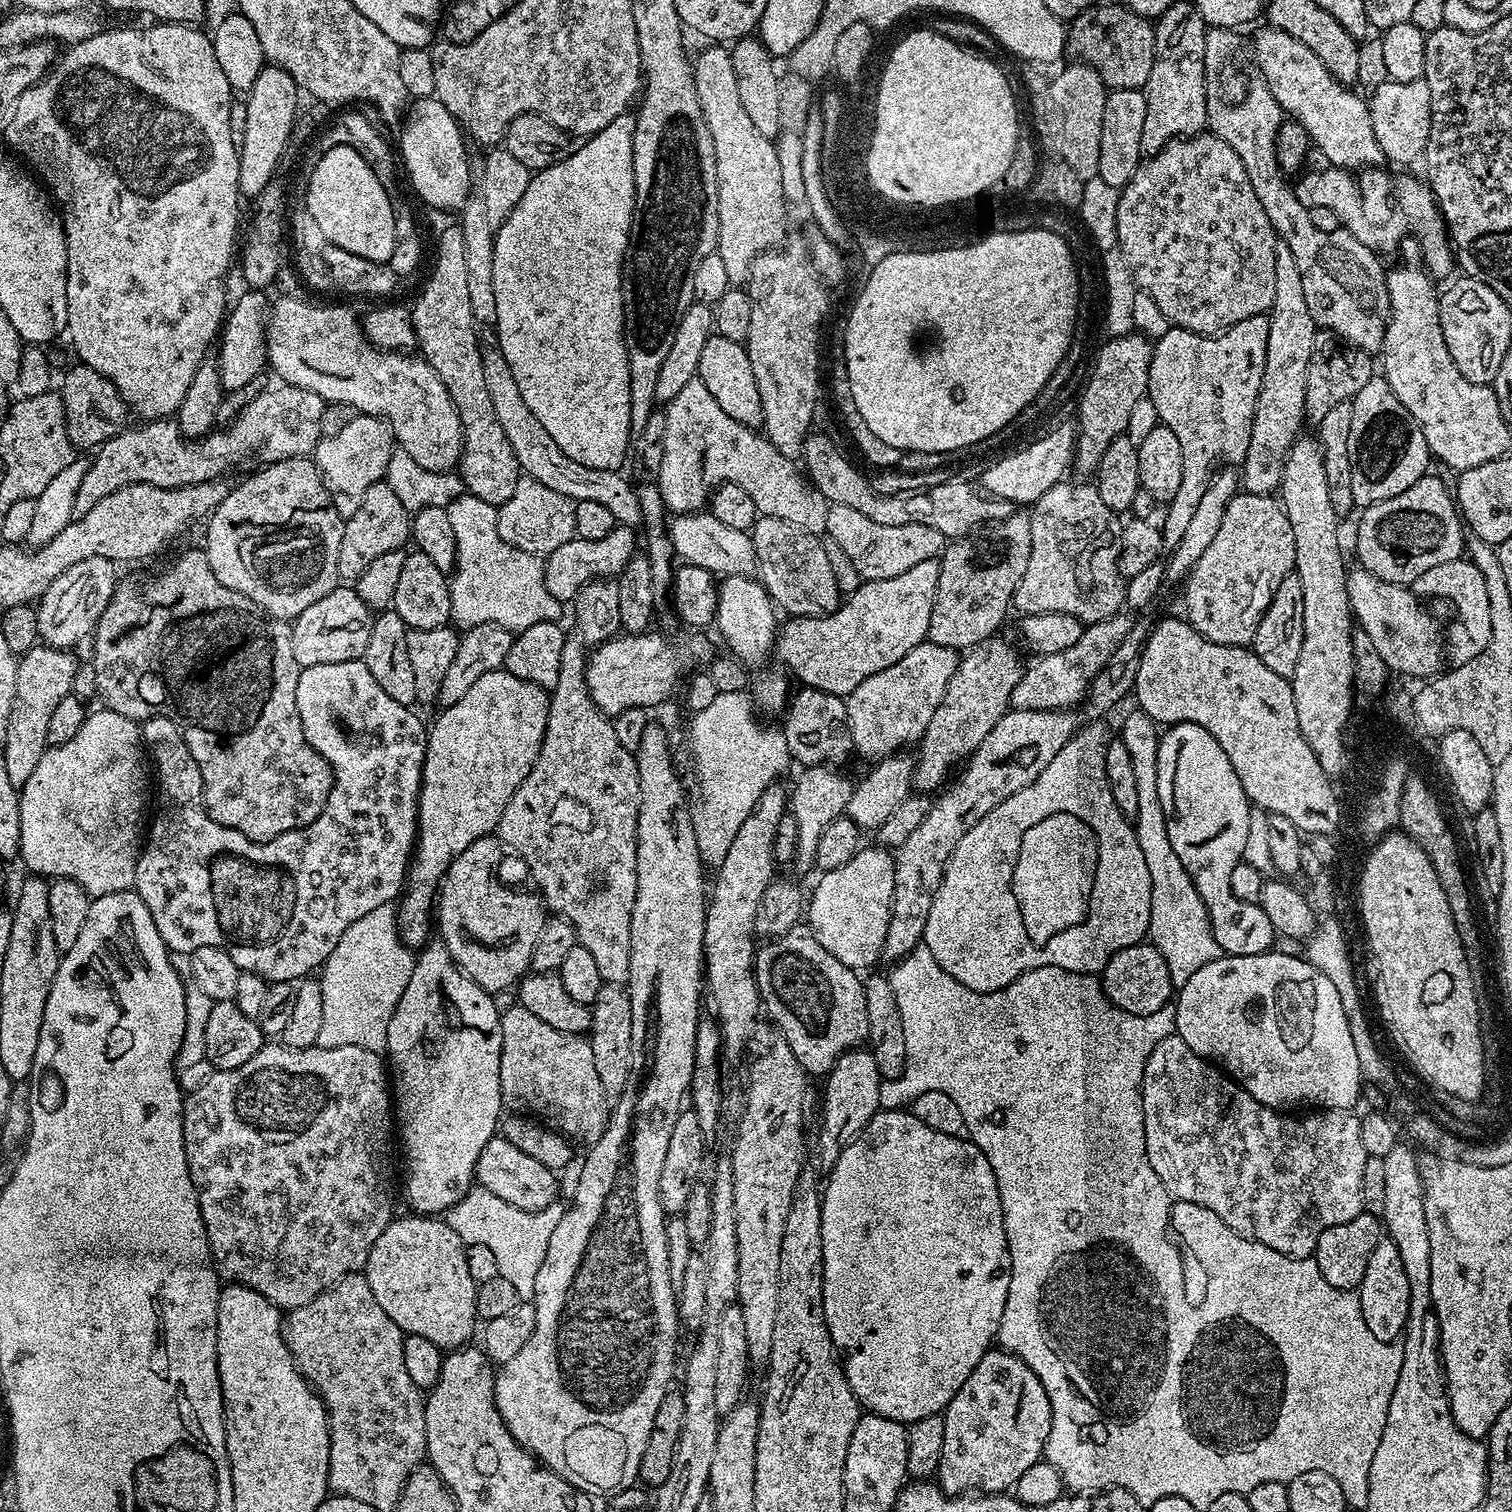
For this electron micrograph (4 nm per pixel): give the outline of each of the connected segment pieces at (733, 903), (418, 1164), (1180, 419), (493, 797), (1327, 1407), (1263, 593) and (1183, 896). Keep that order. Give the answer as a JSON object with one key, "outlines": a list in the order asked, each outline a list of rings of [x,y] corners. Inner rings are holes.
{"outlines":[[[[769,790],[754,806],[754,810],[742,822],[742,830],[734,834],[726,858],[715,869],[716,886],[712,890],[712,901],[706,904],[704,921],[704,959],[706,982],[712,986],[712,1000],[720,1011],[728,1028],[744,1028],[750,1015],[760,1012],[762,1001],[756,990],[754,975],[754,948],[752,940],[756,936],[754,918],[760,899],[768,885],[773,883],[772,847],[774,834],[781,817],[786,814],[786,796],[777,790]]],[[[442,942],[428,944],[421,950],[420,956],[413,963],[410,982],[406,982],[406,990],[402,990],[402,998],[398,998],[398,1006],[394,1006],[394,1014],[390,1018],[388,1027],[388,1046],[386,1060],[390,1065],[390,1095],[394,1101],[394,1128],[398,1133],[398,1144],[404,1147],[404,1164],[408,1167],[408,1182],[406,1184],[406,1196],[411,1206],[409,1208],[417,1215],[438,1216],[447,1213],[454,1205],[459,1203],[466,1193],[473,1187],[476,1174],[476,1163],[493,1136],[497,1135],[498,1125],[502,1120],[500,1112],[500,1100],[502,1101],[502,1089],[500,1086],[500,1052],[503,1050],[506,1037],[502,1034],[500,1018],[501,1009],[496,1009],[496,1004],[489,993],[484,992],[480,986],[474,983],[468,975],[460,971],[460,968],[452,960],[452,955],[446,950]]],[[[1267,315],[1251,316],[1219,334],[1188,332],[1185,328],[1172,326],[1167,329],[1169,332],[1161,334],[1160,341],[1151,349],[1146,396],[1154,402],[1160,423],[1174,430],[1182,446],[1182,486],[1178,486],[1178,494],[1166,504],[1168,517],[1162,523],[1165,545],[1177,545],[1185,534],[1196,505],[1206,493],[1210,477],[1225,466],[1243,461],[1247,454],[1255,403],[1258,402],[1266,366],[1268,323]]],[[[507,670],[482,674],[478,682],[462,694],[448,708],[443,709],[427,729],[428,745],[424,748],[424,767],[420,770],[418,795],[418,831],[414,836],[414,855],[406,872],[406,887],[398,900],[396,931],[405,948],[417,950],[428,940],[428,931],[434,928],[434,901],[448,867],[478,838],[493,835],[499,829],[500,819],[518,786],[530,774],[532,764],[540,752],[546,730],[548,702],[545,689],[526,682]]],[[[917,943],[913,948],[916,949],[913,952],[909,951],[904,960],[896,966],[897,969],[890,974],[894,998],[898,998],[898,1014],[902,1018],[904,1059],[902,1071],[895,1078],[892,1080],[881,1079],[878,1102],[881,1109],[900,1110],[911,1105],[912,1100],[918,1098],[918,1094],[926,1094],[926,1090],[942,1090],[942,1094],[954,1098],[958,1110],[962,1110],[962,1122],[967,1139],[976,1144],[978,1150],[982,1150],[982,1154],[986,1154],[986,1162],[990,1162],[990,1170],[994,1170],[994,1178],[998,1182],[998,1194],[1002,1202],[1006,1242],[1010,1250],[1010,1290],[1006,1294],[1006,1310],[1002,1310],[998,1344],[1003,1351],[1011,1353],[1028,1366],[1038,1378],[1038,1382],[1042,1384],[1042,1390],[1046,1392],[1046,1398],[1049,1399],[1049,1406],[1052,1411],[1052,1421],[1049,1426],[1049,1434],[1044,1439],[1042,1456],[1058,1472],[1065,1489],[1079,1490],[1087,1484],[1122,1482],[1125,1486],[1134,1489],[1132,1496],[1138,1498],[1138,1502],[1142,1505],[1150,1506],[1154,1502],[1158,1502],[1158,1498],[1177,1496],[1178,1498],[1186,1498],[1186,1502],[1190,1502],[1190,1506],[1194,1506],[1197,1510],[1206,1510],[1210,1506],[1210,1502],[1214,1502],[1214,1498],[1222,1498],[1222,1494],[1227,1492],[1246,1494],[1262,1482],[1287,1484],[1288,1481],[1298,1478],[1298,1474],[1306,1474],[1310,1470],[1322,1470],[1333,1476],[1342,1486],[1344,1502],[1349,1509],[1367,1509],[1368,1495],[1370,1494],[1370,1486],[1368,1485],[1370,1482],[1370,1462],[1374,1462],[1374,1450],[1378,1450],[1378,1442],[1382,1442],[1382,1430],[1386,1426],[1386,1414],[1390,1410],[1390,1398],[1394,1394],[1394,1386],[1398,1386],[1398,1374],[1402,1370],[1404,1349],[1396,1342],[1390,1344],[1378,1342],[1378,1338],[1374,1338],[1374,1334],[1370,1334],[1370,1330],[1366,1326],[1366,1318],[1362,1318],[1359,1295],[1355,1291],[1347,1292],[1330,1286],[1330,1282],[1326,1282],[1326,1278],[1322,1278],[1322,1270],[1318,1270],[1318,1262],[1314,1258],[1295,1260],[1293,1256],[1287,1256],[1278,1250],[1270,1250],[1270,1246],[1262,1246],[1262,1242],[1239,1236],[1237,1232],[1230,1230],[1230,1226],[1226,1226],[1226,1222],[1222,1222],[1222,1218],[1218,1218],[1218,1214],[1214,1214],[1214,1210],[1206,1210],[1194,1202],[1177,1200],[1166,1190],[1166,1186],[1162,1186],[1162,1182],[1158,1178],[1158,1174],[1154,1172],[1154,1166],[1150,1166],[1146,1154],[1146,1134],[1144,1133],[1144,1116],[1140,1112],[1140,1096],[1124,1096],[1124,1024],[1128,1024],[1128,1020],[1136,1020],[1140,1016],[1130,1014],[1120,1008],[1113,1002],[1105,985],[1103,988],[1096,981],[1099,979],[1087,972],[1067,972],[1065,968],[1058,966],[1042,966],[1029,972],[1023,972],[1018,979],[1010,982],[1010,986],[1006,986],[1002,990],[975,992],[962,986],[962,982],[950,978],[950,974],[946,974],[946,970],[942,970],[942,966],[938,966],[938,962],[934,962],[934,954],[930,954],[930,950],[924,943]],[[1109,1104],[1114,1105],[1118,1110],[1124,1108],[1124,1120],[1112,1120],[1112,1124],[1116,1124],[1116,1128],[1092,1128],[1092,1132],[1088,1132],[1088,1128],[1084,1128],[1084,1132],[1080,1132],[1080,1124],[1084,1124],[1084,1112],[1100,1112],[1100,1116],[1104,1116],[1104,1111],[1108,1109]]],[[[1245,491],[1233,497],[1222,515],[1218,534],[1206,546],[1186,580],[1186,619],[1195,632],[1202,633],[1210,642],[1251,645],[1258,622],[1270,606],[1282,578],[1293,575],[1294,530],[1288,517],[1278,511],[1277,501],[1272,499],[1271,495]]],[[[1133,710],[1125,718],[1118,736],[1130,753],[1130,762],[1134,762],[1134,778],[1138,785],[1138,814],[1134,827],[1138,846],[1142,846],[1142,854],[1150,870],[1152,887],[1148,938],[1166,958],[1173,985],[1179,988],[1195,971],[1208,962],[1216,961],[1224,953],[1218,946],[1208,908],[1202,902],[1193,877],[1184,868],[1178,854],[1174,854],[1174,846],[1170,846],[1170,838],[1166,834],[1166,818],[1162,814],[1162,802],[1158,798],[1156,754],[1160,739],[1156,728],[1157,721],[1152,720],[1145,712]]]]}

